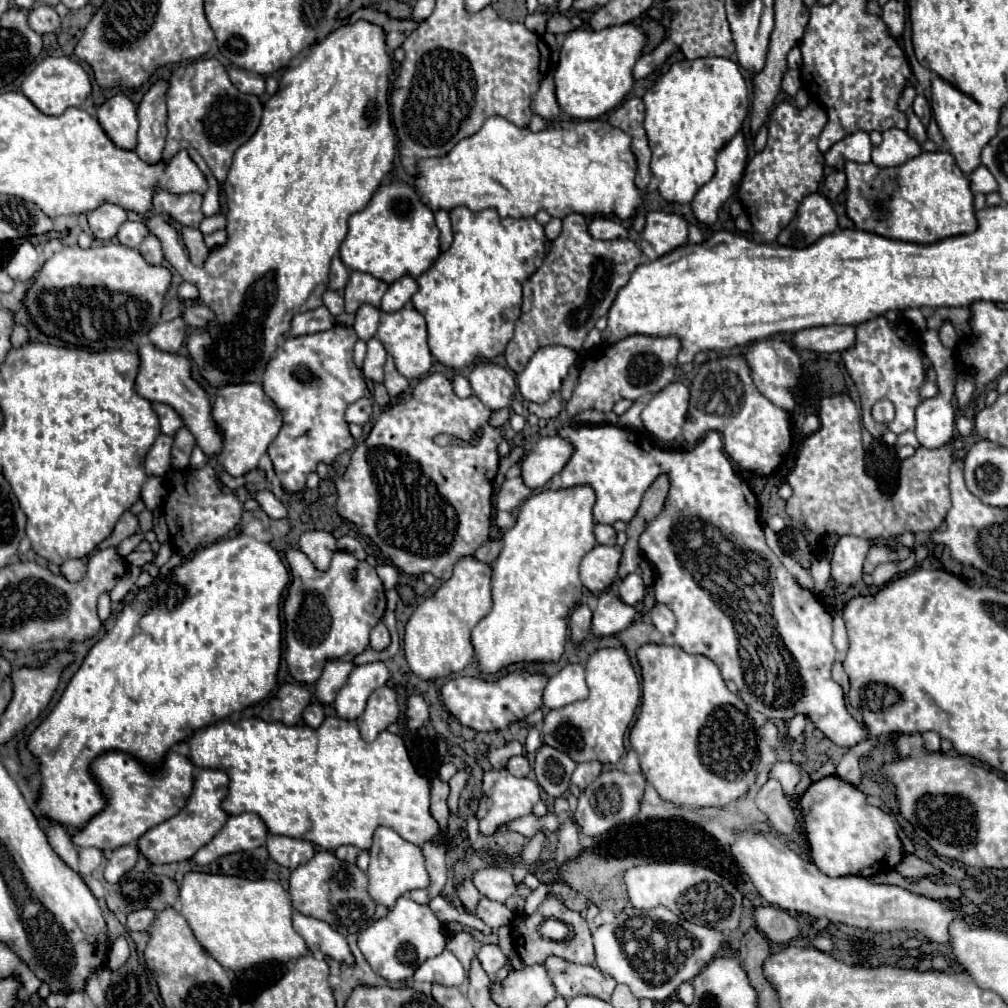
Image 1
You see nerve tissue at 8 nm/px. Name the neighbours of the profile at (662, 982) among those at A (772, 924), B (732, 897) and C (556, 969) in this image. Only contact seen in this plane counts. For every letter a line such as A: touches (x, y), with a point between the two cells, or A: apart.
A: apart
B: touches (680, 917)
C: touches (604, 973)

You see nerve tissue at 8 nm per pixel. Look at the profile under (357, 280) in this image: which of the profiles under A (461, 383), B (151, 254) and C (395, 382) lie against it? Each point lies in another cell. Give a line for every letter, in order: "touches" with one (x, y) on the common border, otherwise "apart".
A: apart
B: apart
C: apart

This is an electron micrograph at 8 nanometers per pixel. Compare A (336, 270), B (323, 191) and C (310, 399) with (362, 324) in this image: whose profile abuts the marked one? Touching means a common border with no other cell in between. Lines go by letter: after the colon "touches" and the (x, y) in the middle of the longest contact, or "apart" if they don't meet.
A: apart
B: apart
C: touches (355, 332)

